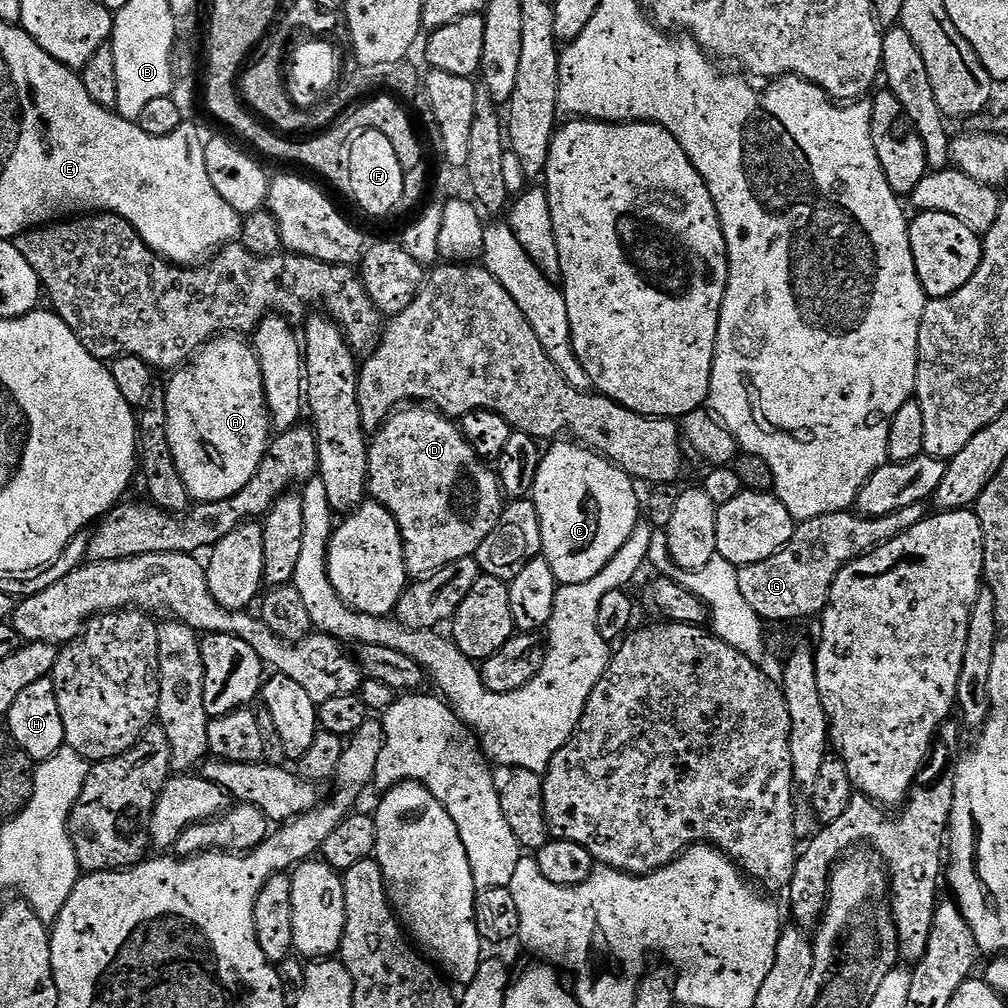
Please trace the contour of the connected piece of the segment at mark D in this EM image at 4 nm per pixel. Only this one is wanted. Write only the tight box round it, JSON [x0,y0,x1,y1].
[368,406,506,578]

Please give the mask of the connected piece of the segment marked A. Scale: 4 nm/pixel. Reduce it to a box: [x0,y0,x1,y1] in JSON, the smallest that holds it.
[164,338,270,502]

